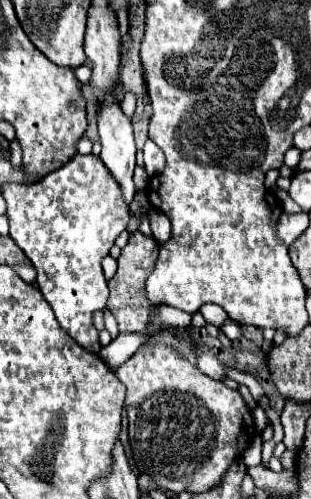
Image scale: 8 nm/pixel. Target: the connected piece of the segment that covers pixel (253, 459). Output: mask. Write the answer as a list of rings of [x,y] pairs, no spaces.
[[[255,435],[255,441],[251,441],[251,449],[247,449],[247,453],[243,453],[243,461],[247,467],[255,467],[261,465],[261,437]]]

